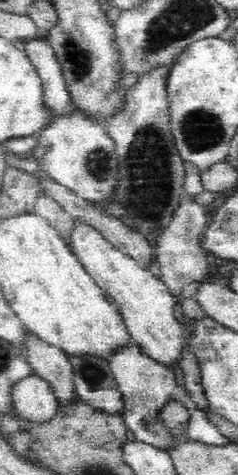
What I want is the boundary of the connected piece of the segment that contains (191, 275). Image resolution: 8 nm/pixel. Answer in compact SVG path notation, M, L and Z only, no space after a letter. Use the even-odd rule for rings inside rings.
M183 194L178 208L174 211L172 220L162 230L154 248L158 263L156 270L158 276L170 287L174 295L178 295L186 284L202 281L209 272L208 256L198 245L202 232L206 230L208 218L204 213L202 203L196 203L193 198Z

